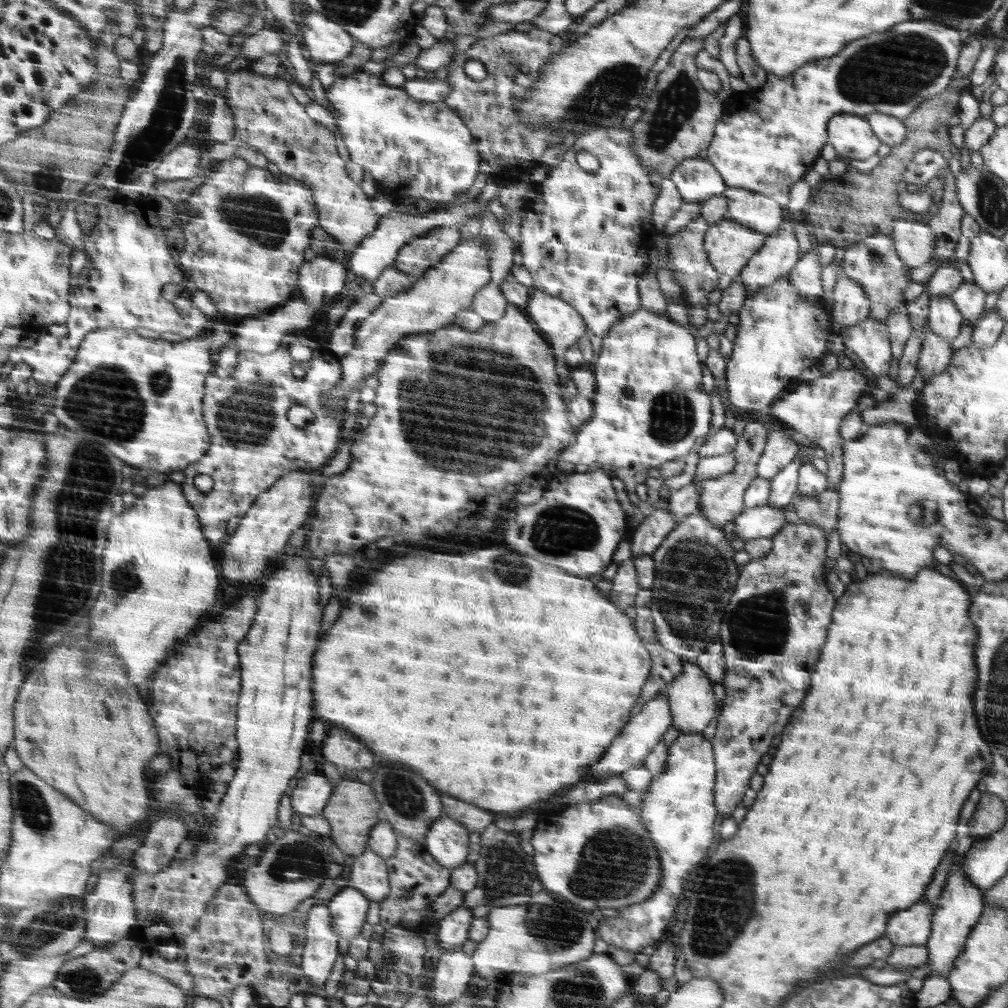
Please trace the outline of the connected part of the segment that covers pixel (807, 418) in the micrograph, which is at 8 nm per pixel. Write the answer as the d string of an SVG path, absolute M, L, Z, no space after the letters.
M856 361L850 369L838 368L828 376L799 385L770 407L769 413L774 422L778 422L783 428L804 434L815 446L825 450L825 460L828 464L827 489L837 489L843 479L845 442L839 433L842 419L857 407L861 396L868 395L871 388L868 380L872 376L865 365Z

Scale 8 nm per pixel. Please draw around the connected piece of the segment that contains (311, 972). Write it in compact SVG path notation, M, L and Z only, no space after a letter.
M327 905L313 906L307 914L306 942L304 943L304 957L301 963L306 978L310 980L310 992L319 994L324 990L324 985L332 964L336 960L339 938L334 932L334 920Z

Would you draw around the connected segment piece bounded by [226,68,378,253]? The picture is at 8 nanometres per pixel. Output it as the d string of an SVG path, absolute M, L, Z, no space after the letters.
M250 68L238 70L234 74L230 73L226 96L228 96L227 103L233 114L235 136L238 136L238 141L242 140L244 144L252 146L254 150L265 156L275 171L286 174L288 177L292 176L294 180L308 185L318 207L320 228L332 235L348 253L357 251L361 247L362 240L374 232L376 224L378 224L378 216L370 206L368 195L360 190L360 186L356 182L352 182L348 178L348 174L344 170L344 160L340 160L340 154L336 152L336 142L334 142L334 136L330 134L330 130L306 116L304 106L292 98L292 94L288 90L288 82L280 80L278 76L260 74Z

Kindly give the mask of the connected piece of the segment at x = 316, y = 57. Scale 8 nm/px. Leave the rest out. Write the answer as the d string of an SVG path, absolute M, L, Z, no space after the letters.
M311 11L301 20L300 26L302 34L299 38L310 51L313 63L338 63L356 46L353 35L343 25L322 13Z

